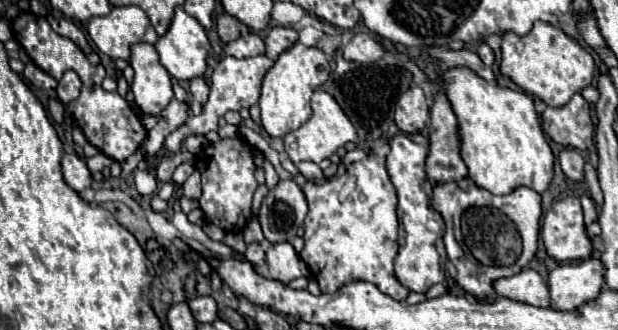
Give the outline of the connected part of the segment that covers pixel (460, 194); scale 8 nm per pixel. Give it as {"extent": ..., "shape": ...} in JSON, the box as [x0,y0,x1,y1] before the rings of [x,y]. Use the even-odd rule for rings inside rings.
{"extent":[432,179,542,297],"shape":[[[462,179],[458,183],[436,185],[432,207],[446,223],[442,239],[448,259],[458,273],[456,283],[472,297],[492,295],[496,279],[520,273],[536,253],[542,211],[540,195],[528,187],[518,187],[506,197],[496,197],[480,189],[472,179]],[[498,225],[504,227],[498,229]]]}

